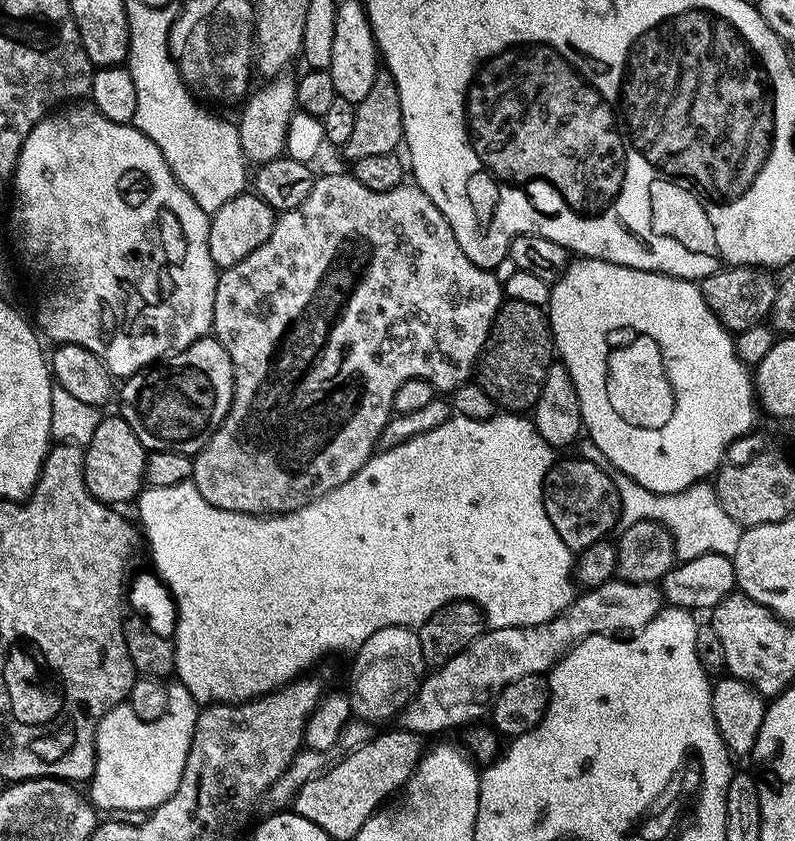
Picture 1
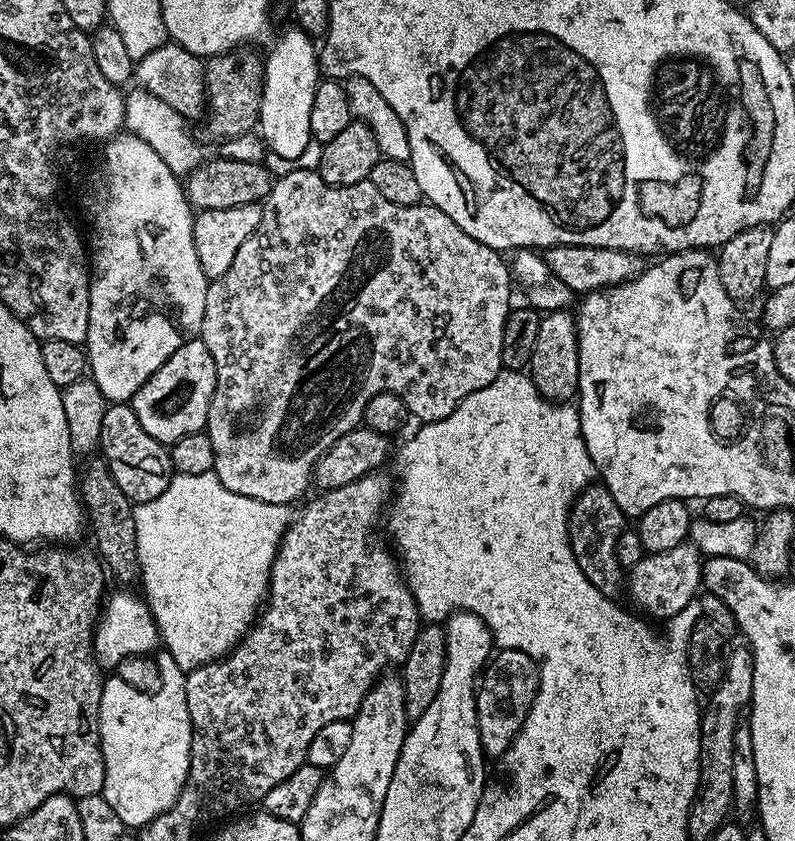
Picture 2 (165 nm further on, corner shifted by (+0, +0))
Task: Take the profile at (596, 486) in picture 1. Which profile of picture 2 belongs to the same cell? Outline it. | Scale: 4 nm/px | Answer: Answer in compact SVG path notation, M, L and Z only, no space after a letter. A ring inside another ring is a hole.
M603 484L588 485L573 501L568 513L568 537L575 562L600 594L615 600L623 595L626 586L626 570L617 558L617 538L627 524L624 511Z

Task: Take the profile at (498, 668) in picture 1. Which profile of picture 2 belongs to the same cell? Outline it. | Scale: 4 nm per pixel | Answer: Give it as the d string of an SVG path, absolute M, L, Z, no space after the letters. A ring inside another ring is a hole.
M691 542L674 546L672 550L650 552L644 555L638 566L627 569L626 592L641 608L645 617L657 616L660 622L667 622L674 614L678 614L692 600L697 599L702 588L704 566L700 551Z

